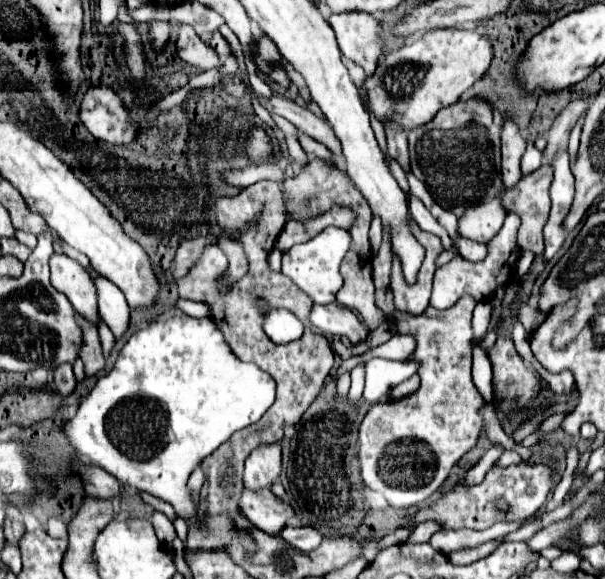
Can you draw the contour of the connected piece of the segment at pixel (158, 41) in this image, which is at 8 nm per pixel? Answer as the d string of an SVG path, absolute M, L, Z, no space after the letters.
M153 21L151 25L153 25L153 27L151 27L149 35L151 35L151 39L153 39L153 49L155 49L155 51L161 51L161 49L165 47L167 39L169 39L169 33L171 33L171 23Z

